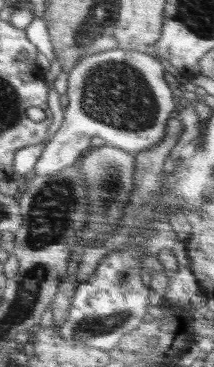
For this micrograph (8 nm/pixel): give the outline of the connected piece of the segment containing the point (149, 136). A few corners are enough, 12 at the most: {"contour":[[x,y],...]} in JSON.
{"contour":[[144,51],[83,55],[63,123],[35,174],[78,162],[99,136],[132,154],[175,115],[161,62]]}

